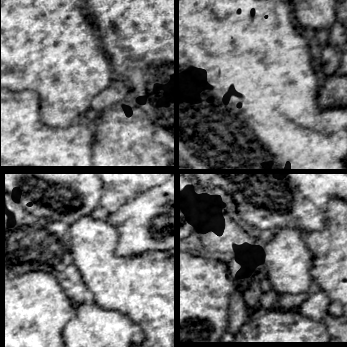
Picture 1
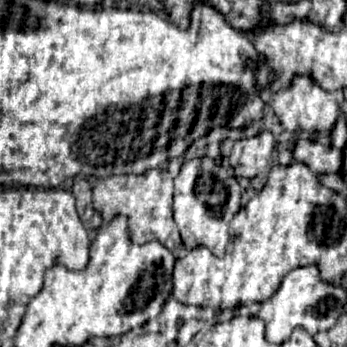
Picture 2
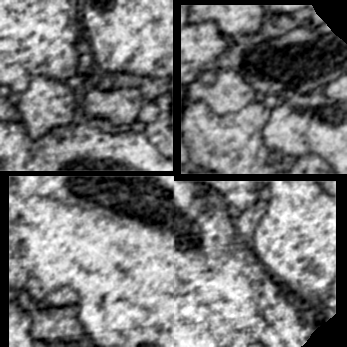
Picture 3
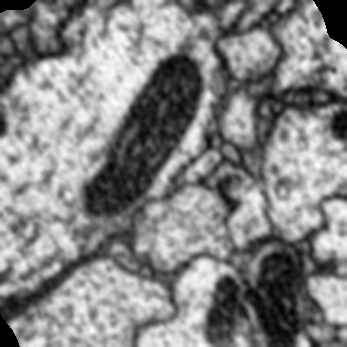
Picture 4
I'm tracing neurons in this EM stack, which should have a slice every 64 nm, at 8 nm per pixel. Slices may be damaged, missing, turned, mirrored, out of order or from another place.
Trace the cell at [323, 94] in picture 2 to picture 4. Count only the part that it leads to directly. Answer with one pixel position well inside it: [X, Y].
[249, 55]

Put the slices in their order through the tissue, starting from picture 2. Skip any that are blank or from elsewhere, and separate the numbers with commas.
2, 1, 4, 3

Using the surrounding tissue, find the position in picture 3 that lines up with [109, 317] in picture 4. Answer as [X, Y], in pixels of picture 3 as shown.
[312, 226]

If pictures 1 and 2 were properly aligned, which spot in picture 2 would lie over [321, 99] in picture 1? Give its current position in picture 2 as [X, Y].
[170, 15]

